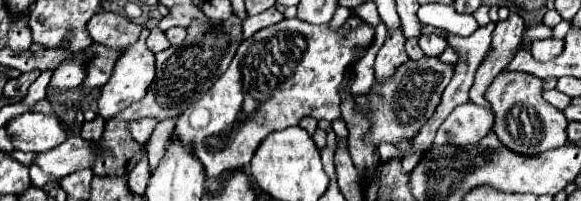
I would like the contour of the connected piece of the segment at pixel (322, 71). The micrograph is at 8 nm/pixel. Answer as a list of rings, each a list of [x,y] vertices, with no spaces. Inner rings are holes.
[[[349,17],[339,31],[331,31],[329,23],[311,25],[299,19],[283,19],[261,29],[243,41],[229,69],[213,83],[213,87],[179,119],[171,133],[181,145],[191,143],[193,155],[203,163],[207,179],[217,179],[229,169],[247,167],[261,141],[279,129],[297,125],[303,117],[325,121],[341,119],[339,85],[349,67],[361,57],[355,49],[367,49],[375,39],[375,27]],[[195,107],[205,107],[211,119],[205,127],[191,127],[189,115]]]

